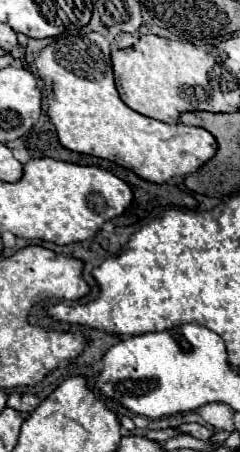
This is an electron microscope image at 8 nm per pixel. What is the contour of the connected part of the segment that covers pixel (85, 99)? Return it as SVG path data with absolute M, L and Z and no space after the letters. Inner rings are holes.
M87 32L83 36L61 36L49 46L45 46L31 64L27 64L27 70L41 78L45 82L47 94L47 114L51 124L57 130L59 142L63 148L79 152L79 154L91 154L97 158L105 158L111 162L117 162L123 168L131 168L137 176L143 180L163 184L171 180L173 176L185 176L193 174L201 164L205 164L209 158L217 152L215 138L197 126L185 126L185 124L165 124L153 118L147 118L129 106L123 104L123 100L117 94L115 82L113 82L113 70L111 70L111 58L109 58L109 42L99 32Z

